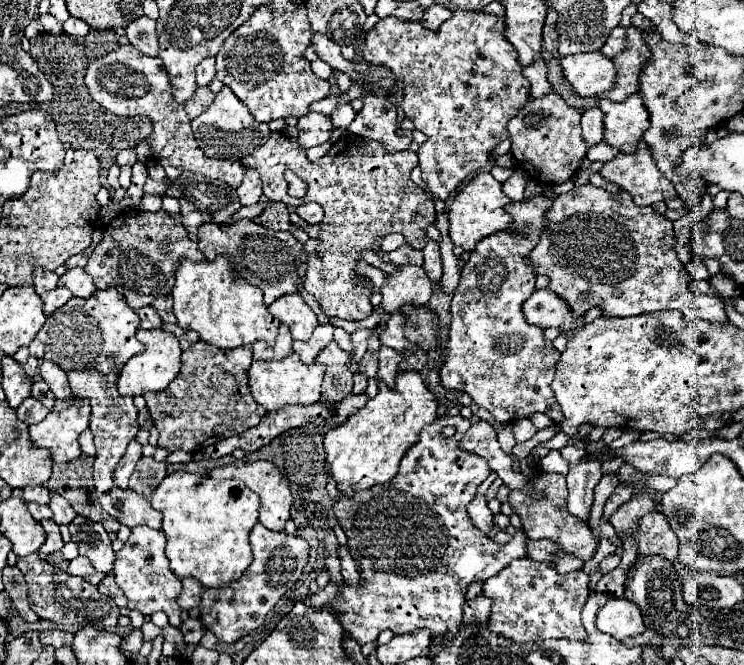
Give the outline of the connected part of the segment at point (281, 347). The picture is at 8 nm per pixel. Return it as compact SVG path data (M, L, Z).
M281 324L281 326L279 326L277 340L275 340L275 346L273 346L273 350L275 350L275 358L277 358L277 360L281 360L281 358L285 358L287 354L293 352L291 342L293 342L293 338L291 338L289 328L285 328L285 324Z

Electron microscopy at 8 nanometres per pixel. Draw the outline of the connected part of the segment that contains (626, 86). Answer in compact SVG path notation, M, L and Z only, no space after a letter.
M629 26L627 30L627 50L613 58L617 80L613 84L613 90L601 92L601 98L609 98L613 102L623 102L627 96L635 94L639 90L639 72L641 66L649 60L649 48L641 36L641 30L635 26Z

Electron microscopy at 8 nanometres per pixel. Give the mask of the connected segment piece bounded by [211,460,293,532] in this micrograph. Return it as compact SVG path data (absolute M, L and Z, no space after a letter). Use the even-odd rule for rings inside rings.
M257 460L257 462L247 462L247 464L241 464L241 466L235 466L235 464L219 466L219 468L211 470L211 478L215 478L215 480L223 480L223 478L243 480L261 498L259 522L273 532L281 532L285 528L285 522L289 520L289 508L293 504L293 496L291 496L291 490L289 490L289 482L283 478L283 474L279 472L279 468L273 462Z

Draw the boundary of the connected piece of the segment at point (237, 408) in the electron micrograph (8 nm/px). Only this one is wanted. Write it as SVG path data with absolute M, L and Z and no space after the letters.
M203 340L195 342L181 354L181 372L161 392L145 392L149 414L159 430L159 448L167 452L197 452L223 438L237 436L261 422L267 410L253 400L249 392L247 372L253 360L251 346L231 350L215 348Z

